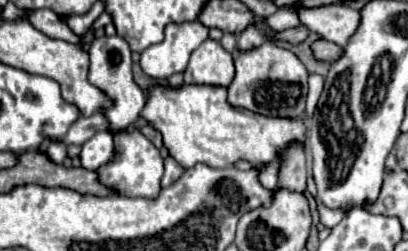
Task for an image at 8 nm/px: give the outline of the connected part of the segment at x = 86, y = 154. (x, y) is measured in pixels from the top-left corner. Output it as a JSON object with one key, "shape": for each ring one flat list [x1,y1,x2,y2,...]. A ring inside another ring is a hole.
{"shape":[[108,131,96,133,92,139,88,139,82,145,80,151,80,163,84,169,90,171,96,171,104,163,112,161,112,157,114,157,114,141,112,141,112,133]]}

